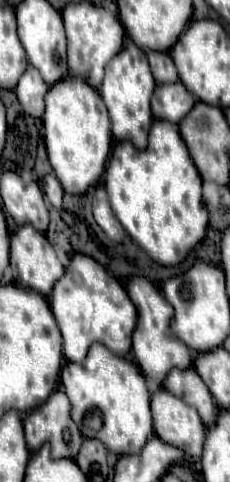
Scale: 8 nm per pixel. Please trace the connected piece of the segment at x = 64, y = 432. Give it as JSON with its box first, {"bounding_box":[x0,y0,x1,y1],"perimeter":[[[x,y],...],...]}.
{"bounding_box":[26,390,82,458],"perimeter":[[[58,390],[52,392],[44,406],[36,406],[36,410],[26,414],[26,444],[32,450],[38,450],[44,442],[50,442],[54,458],[76,458],[82,444],[82,434],[76,422],[72,422],[70,410],[72,406],[66,394]]]}

